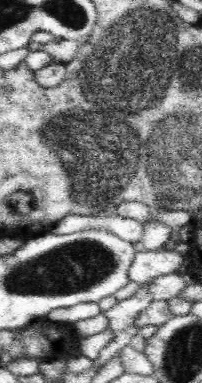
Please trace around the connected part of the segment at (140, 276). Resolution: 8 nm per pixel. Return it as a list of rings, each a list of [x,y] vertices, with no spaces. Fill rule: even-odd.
[[[170,250],[136,252],[135,259],[129,267],[130,283],[123,289],[119,289],[114,297],[118,301],[133,297],[141,289],[141,286],[145,286],[156,278],[177,273],[184,260],[185,255]]]

